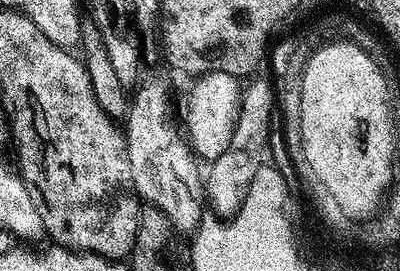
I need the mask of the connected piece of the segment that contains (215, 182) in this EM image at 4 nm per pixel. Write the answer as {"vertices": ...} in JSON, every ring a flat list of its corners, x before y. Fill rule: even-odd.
{"vertices":[[253,78,249,87,245,86,240,100,240,113,237,125,230,138,229,147,221,156,211,160,204,179,204,193,211,214,216,217,231,217,242,205,246,193,250,189,250,181,254,181,254,173,265,162,264,146,268,143,268,130,272,127,272,95,274,87,266,78]]}

